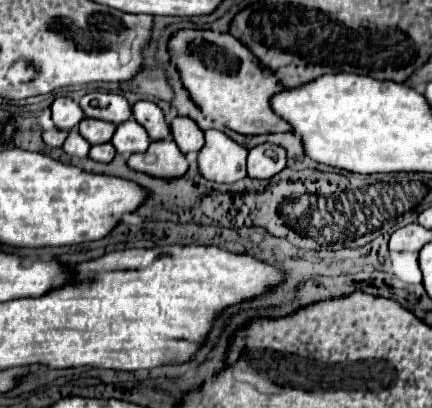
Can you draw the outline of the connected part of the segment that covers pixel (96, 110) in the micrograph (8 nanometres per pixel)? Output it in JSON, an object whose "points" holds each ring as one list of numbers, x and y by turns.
{"points":[[100,91,86,93,80,99,80,107,86,117,104,119,114,125,120,125,132,117,128,101,118,93,100,93]]}

